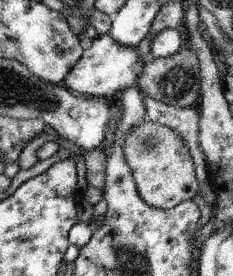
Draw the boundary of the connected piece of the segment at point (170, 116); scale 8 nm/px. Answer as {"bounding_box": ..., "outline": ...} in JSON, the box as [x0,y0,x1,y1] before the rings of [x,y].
{"bounding_box":[143,96,201,156],"outline":[[[144,96],[143,107],[146,119],[173,130],[183,140],[185,148],[191,150],[193,156],[201,154],[198,144],[199,114],[196,106],[175,108],[175,106],[169,106],[169,104],[163,104]]]}

